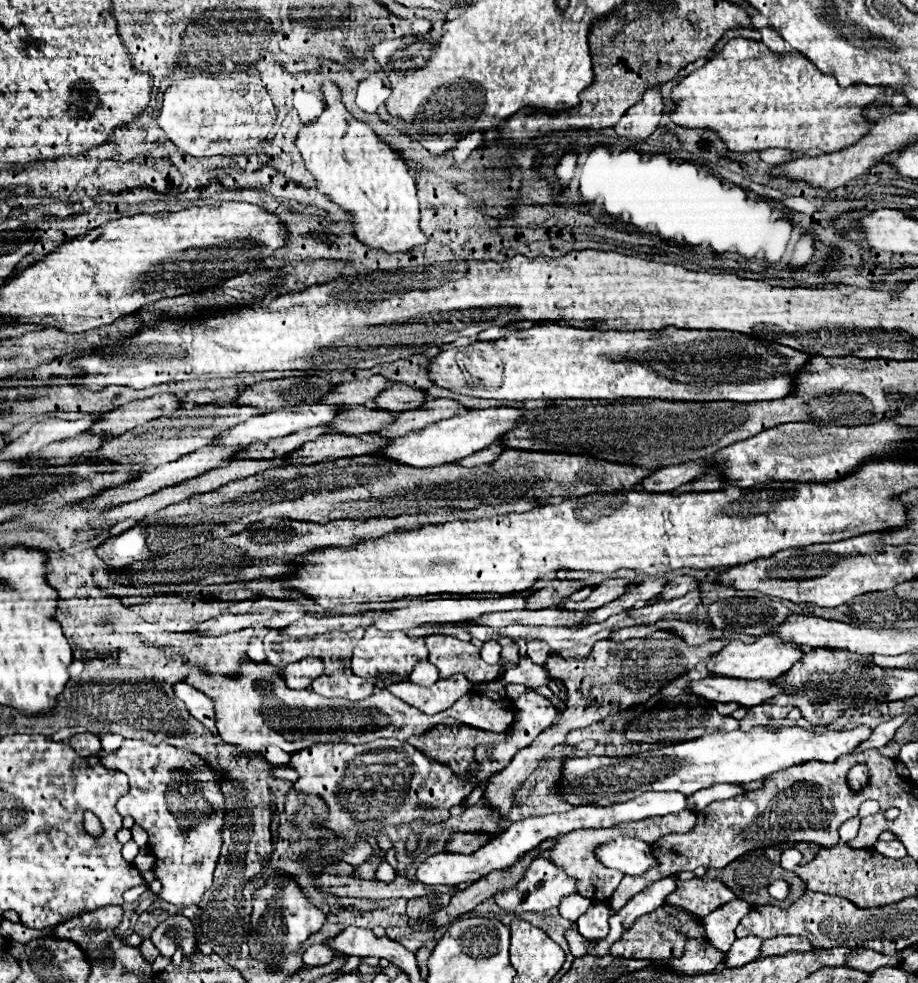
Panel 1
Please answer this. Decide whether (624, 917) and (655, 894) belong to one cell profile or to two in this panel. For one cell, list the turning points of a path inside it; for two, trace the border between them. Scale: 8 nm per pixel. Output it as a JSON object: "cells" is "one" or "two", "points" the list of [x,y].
{"cells":"one","points":[[623,915]]}

